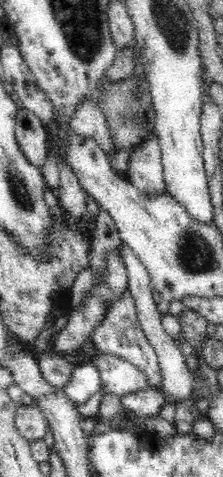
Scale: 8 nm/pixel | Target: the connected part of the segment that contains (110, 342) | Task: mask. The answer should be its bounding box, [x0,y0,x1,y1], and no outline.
[89,289,178,406]

